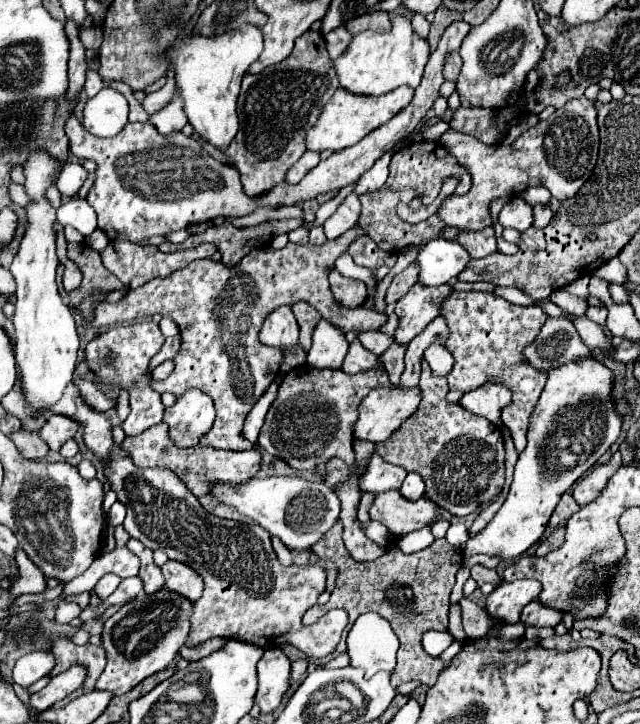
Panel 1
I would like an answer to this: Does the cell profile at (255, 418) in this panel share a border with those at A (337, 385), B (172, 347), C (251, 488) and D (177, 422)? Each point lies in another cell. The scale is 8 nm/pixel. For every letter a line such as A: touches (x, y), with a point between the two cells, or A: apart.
A: touches (267, 410)
B: apart
C: apart
D: apart

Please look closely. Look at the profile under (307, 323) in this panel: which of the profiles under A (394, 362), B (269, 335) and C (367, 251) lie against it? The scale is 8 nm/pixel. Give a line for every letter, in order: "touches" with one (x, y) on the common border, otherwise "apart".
A: apart
B: touches (298, 329)
C: apart

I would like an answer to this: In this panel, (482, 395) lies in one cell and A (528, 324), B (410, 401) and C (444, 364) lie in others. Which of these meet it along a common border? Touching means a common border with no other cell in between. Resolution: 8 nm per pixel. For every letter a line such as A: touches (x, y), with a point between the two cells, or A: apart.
A: touches (499, 384)
B: apart
C: apart

